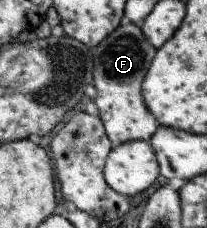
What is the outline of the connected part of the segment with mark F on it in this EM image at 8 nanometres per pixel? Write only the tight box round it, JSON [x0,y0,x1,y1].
[91,21,158,147]

